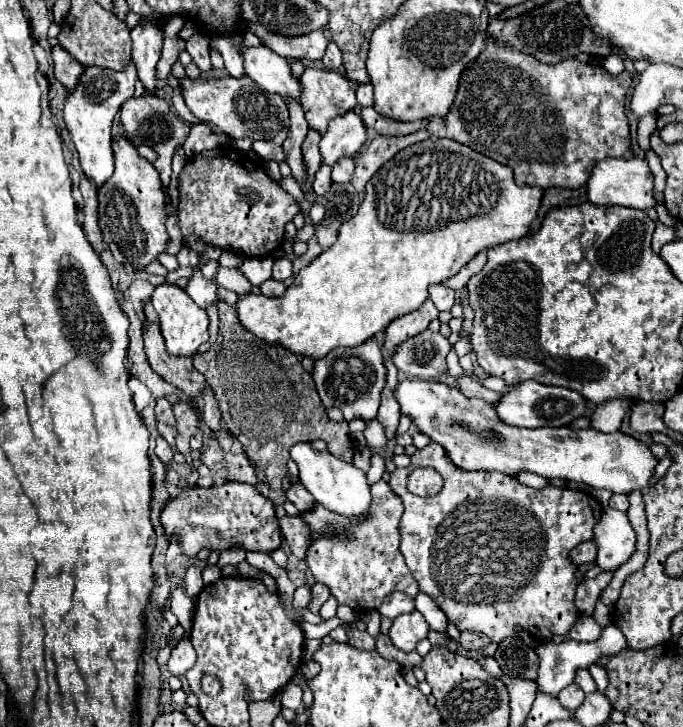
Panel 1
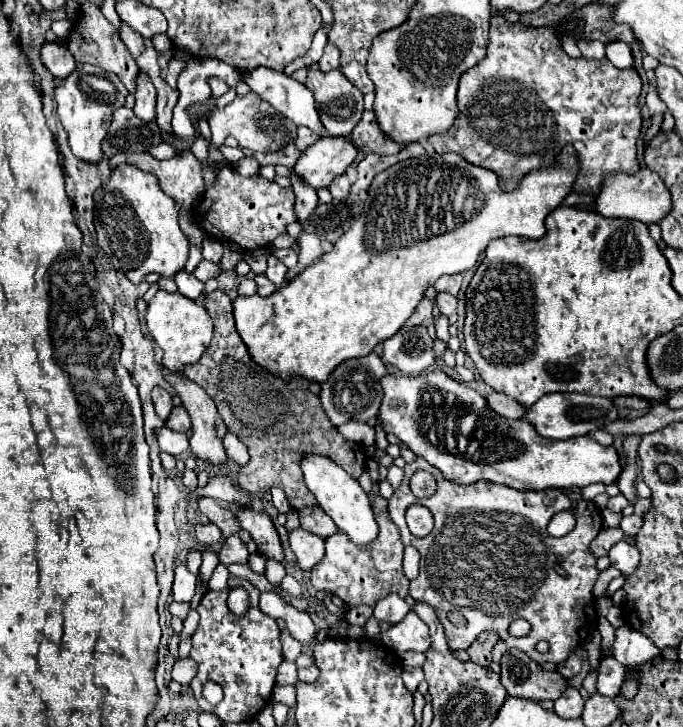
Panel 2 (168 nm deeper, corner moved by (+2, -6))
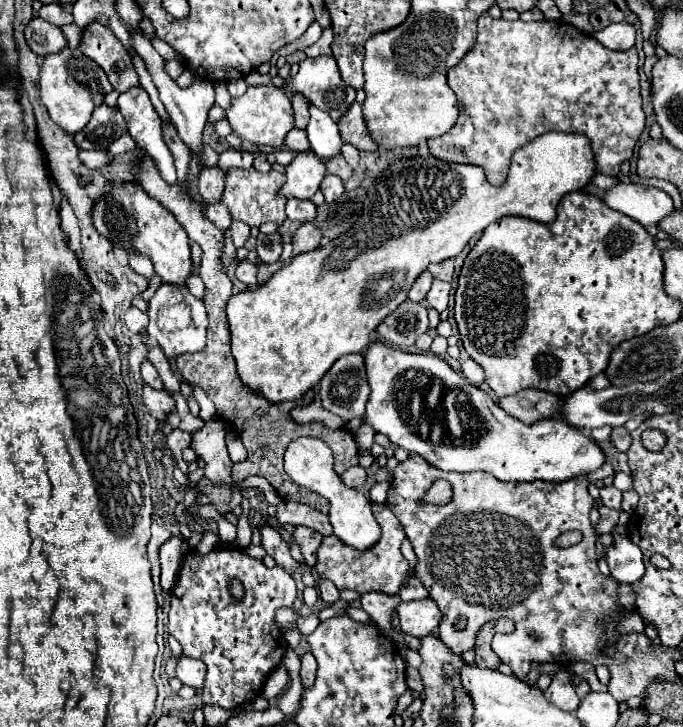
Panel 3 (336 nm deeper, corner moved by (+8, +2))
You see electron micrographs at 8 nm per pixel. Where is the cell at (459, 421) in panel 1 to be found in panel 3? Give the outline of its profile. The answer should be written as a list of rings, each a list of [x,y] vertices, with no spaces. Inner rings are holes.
[[[380,341],[368,345],[364,355],[366,379],[370,383],[370,399],[366,405],[366,423],[376,433],[386,435],[392,445],[410,453],[422,455],[428,463],[442,471],[486,471],[500,481],[566,481],[576,475],[586,475],[604,465],[604,453],[588,435],[570,427],[564,419],[542,419],[534,425],[524,425],[520,419],[500,409],[486,391],[470,385],[452,367],[430,353],[406,353],[392,349]]]

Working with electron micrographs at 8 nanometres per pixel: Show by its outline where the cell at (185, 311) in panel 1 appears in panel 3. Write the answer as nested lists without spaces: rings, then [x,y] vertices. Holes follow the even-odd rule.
[[[162,283],[156,295],[148,301],[148,337],[156,343],[168,359],[182,353],[196,353],[206,345],[206,307],[196,299],[186,285]]]

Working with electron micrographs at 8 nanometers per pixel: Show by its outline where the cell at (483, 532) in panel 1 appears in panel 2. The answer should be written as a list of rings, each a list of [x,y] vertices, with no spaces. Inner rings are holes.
[[[418,457],[414,463],[408,463],[404,467],[404,481],[398,489],[394,489],[394,495],[388,499],[390,519],[398,525],[400,535],[402,535],[402,543],[416,547],[420,553],[420,573],[416,579],[410,581],[410,597],[434,607],[440,623],[444,625],[450,649],[454,649],[454,651],[456,649],[468,649],[480,633],[492,631],[498,635],[498,643],[492,649],[494,661],[500,661],[506,651],[516,647],[516,649],[528,653],[536,663],[552,661],[558,665],[572,653],[574,647],[578,647],[586,641],[588,633],[596,627],[592,587],[594,587],[596,577],[598,577],[596,559],[594,559],[594,555],[590,555],[588,545],[598,535],[598,531],[602,529],[602,513],[594,501],[580,499],[574,503],[576,527],[560,539],[548,535],[546,525],[552,519],[552,515],[568,509],[570,505],[572,505],[572,499],[558,489],[520,491],[512,489],[512,487],[496,485],[496,483],[484,483],[484,481],[472,483],[472,485],[450,483],[448,479],[444,479],[444,475],[436,467],[426,463],[422,457]],[[420,469],[430,471],[438,483],[436,493],[428,499],[414,497],[410,487],[408,487],[408,481],[414,475],[414,471],[420,471]],[[412,503],[428,507],[430,513],[434,515],[434,529],[428,537],[418,539],[408,531],[408,525],[404,521],[404,513],[406,513],[408,505],[412,505]],[[558,559],[562,559],[562,563],[560,563],[562,573],[554,571],[554,563]],[[452,611],[458,611],[466,619],[466,623],[454,625],[448,617],[448,613],[452,613]],[[518,617],[526,619],[532,625],[532,631],[526,637],[512,637],[508,633],[510,621],[518,619]],[[538,641],[548,641],[550,651],[540,653],[536,649]]]

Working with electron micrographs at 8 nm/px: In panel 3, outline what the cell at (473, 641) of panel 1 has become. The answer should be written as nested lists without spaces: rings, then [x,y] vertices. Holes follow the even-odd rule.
[[[496,619],[496,623],[486,623],[480,633],[478,633],[478,641],[476,641],[476,665],[478,667],[488,667],[488,669],[496,669],[502,661],[498,659],[498,655],[490,649],[490,643],[492,643],[492,637],[498,633],[498,631],[514,631],[514,623],[508,621],[508,619]],[[506,623],[506,629],[502,627]]]

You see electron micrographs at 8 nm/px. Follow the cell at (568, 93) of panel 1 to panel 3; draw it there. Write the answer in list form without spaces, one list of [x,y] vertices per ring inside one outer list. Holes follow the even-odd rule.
[[[484,13],[478,19],[478,37],[474,47],[448,71],[448,85],[456,93],[462,107],[458,123],[442,137],[428,139],[430,153],[448,163],[468,163],[484,169],[490,185],[502,185],[510,159],[516,149],[534,141],[542,131],[584,133],[592,141],[596,155],[596,171],[618,175],[620,165],[632,157],[634,145],[644,131],[644,111],[638,85],[638,53],[636,47],[612,51],[594,37],[576,29],[566,21],[506,21],[492,19]]]

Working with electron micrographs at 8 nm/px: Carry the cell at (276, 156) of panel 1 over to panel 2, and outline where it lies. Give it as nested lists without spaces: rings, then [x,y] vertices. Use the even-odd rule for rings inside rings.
[[[290,145],[286,149],[276,151],[276,153],[254,153],[254,157],[258,159],[260,165],[274,165],[274,167],[276,165],[286,165],[288,169],[292,169],[294,163],[298,161],[300,153],[298,153],[298,149],[294,145]]]

